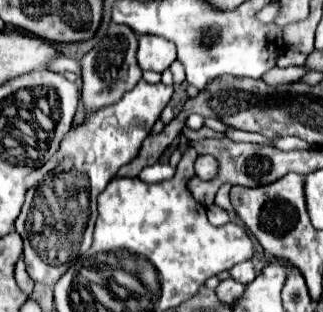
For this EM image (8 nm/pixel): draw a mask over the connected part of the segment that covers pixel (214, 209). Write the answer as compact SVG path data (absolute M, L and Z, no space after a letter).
M217 205L207 207L207 217L209 217L209 223L211 223L211 225L215 225L215 227L229 223L229 213L227 213L225 209L217 207Z

